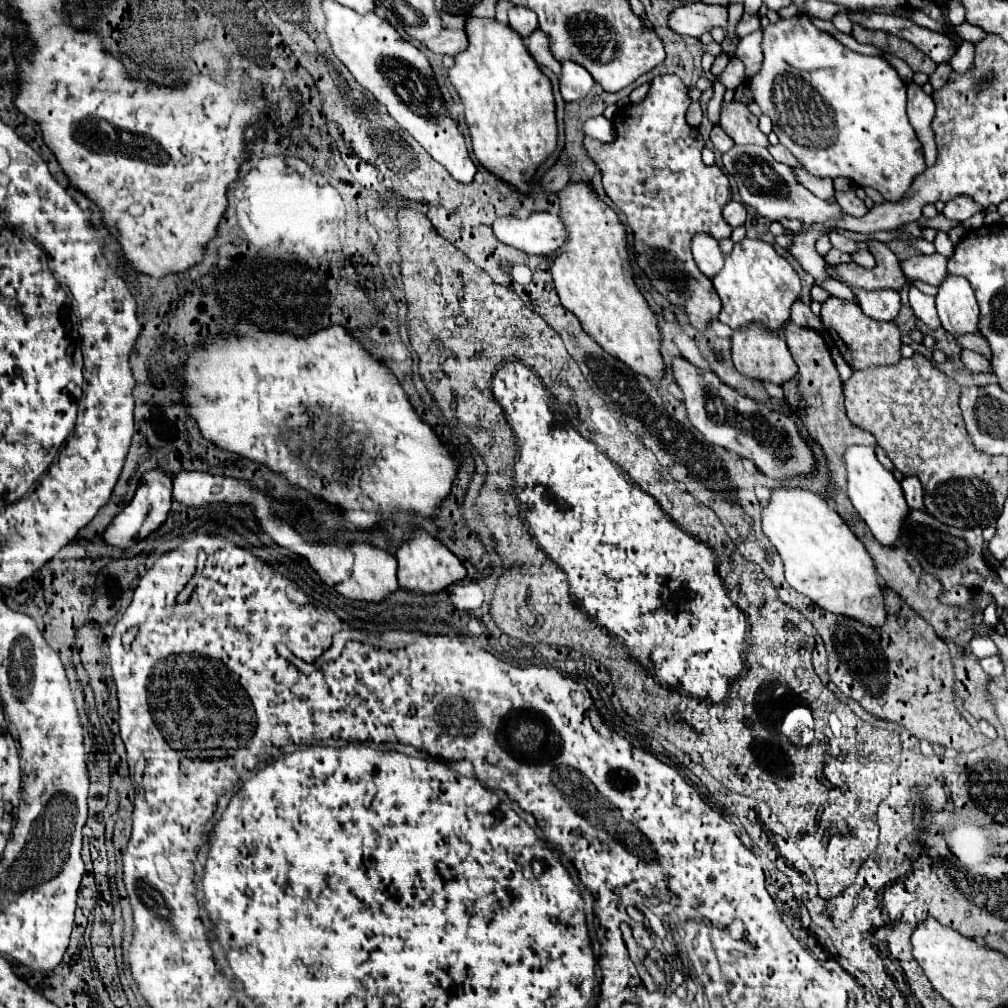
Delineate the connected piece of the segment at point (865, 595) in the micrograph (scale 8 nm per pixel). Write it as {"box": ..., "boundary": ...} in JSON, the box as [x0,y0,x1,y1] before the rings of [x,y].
{"box":[759,487,885,627],"boundary":[[[775,487],[771,489],[771,499],[759,509],[761,529],[779,551],[785,563],[785,579],[795,591],[807,595],[825,611],[855,617],[871,627],[885,623],[875,565],[861,541],[821,495],[803,487]]]}

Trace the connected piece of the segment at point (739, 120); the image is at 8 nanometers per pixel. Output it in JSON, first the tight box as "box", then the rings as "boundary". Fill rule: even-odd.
{"box":[721,101,769,147],"boundary":[[[739,101],[721,105],[721,129],[737,143],[737,145],[761,145],[769,147],[767,135],[757,127],[757,117],[749,113],[747,105]]]}

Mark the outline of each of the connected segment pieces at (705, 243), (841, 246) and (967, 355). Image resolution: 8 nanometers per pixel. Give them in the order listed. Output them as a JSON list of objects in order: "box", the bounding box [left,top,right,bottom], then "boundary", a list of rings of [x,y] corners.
[{"box":[691,233,723,277],"boundary":[[[695,233],[691,241],[691,251],[693,251],[697,267],[707,277],[713,277],[723,267],[723,253],[711,235]]]},{"box":[829,231,859,255],"boundary":[[[831,231],[831,233],[829,233],[829,239],[831,239],[833,247],[839,249],[839,251],[843,251],[843,253],[849,253],[849,255],[851,255],[851,253],[859,251],[859,247],[857,247],[857,243],[855,243],[853,239],[847,239],[847,237],[839,235],[837,231]]]},{"box":[961,349,991,373],"boundary":[[[963,349],[963,351],[961,351],[961,361],[963,361],[971,371],[975,371],[975,373],[987,373],[987,371],[991,371],[991,361],[985,359],[985,355],[981,355],[981,353]]]}]

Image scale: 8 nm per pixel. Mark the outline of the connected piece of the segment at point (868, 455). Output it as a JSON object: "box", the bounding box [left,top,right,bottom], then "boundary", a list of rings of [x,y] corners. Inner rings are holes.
{"box":[843,445,909,545],"boundary":[[[851,445],[843,453],[843,463],[847,469],[847,495],[853,503],[853,507],[863,517],[863,521],[867,523],[867,527],[871,529],[871,533],[875,535],[875,539],[879,543],[895,545],[895,541],[899,539],[899,533],[901,533],[901,523],[903,523],[905,515],[909,513],[909,507],[905,503],[899,481],[893,477],[891,471],[887,471],[879,463],[873,447]]]}

